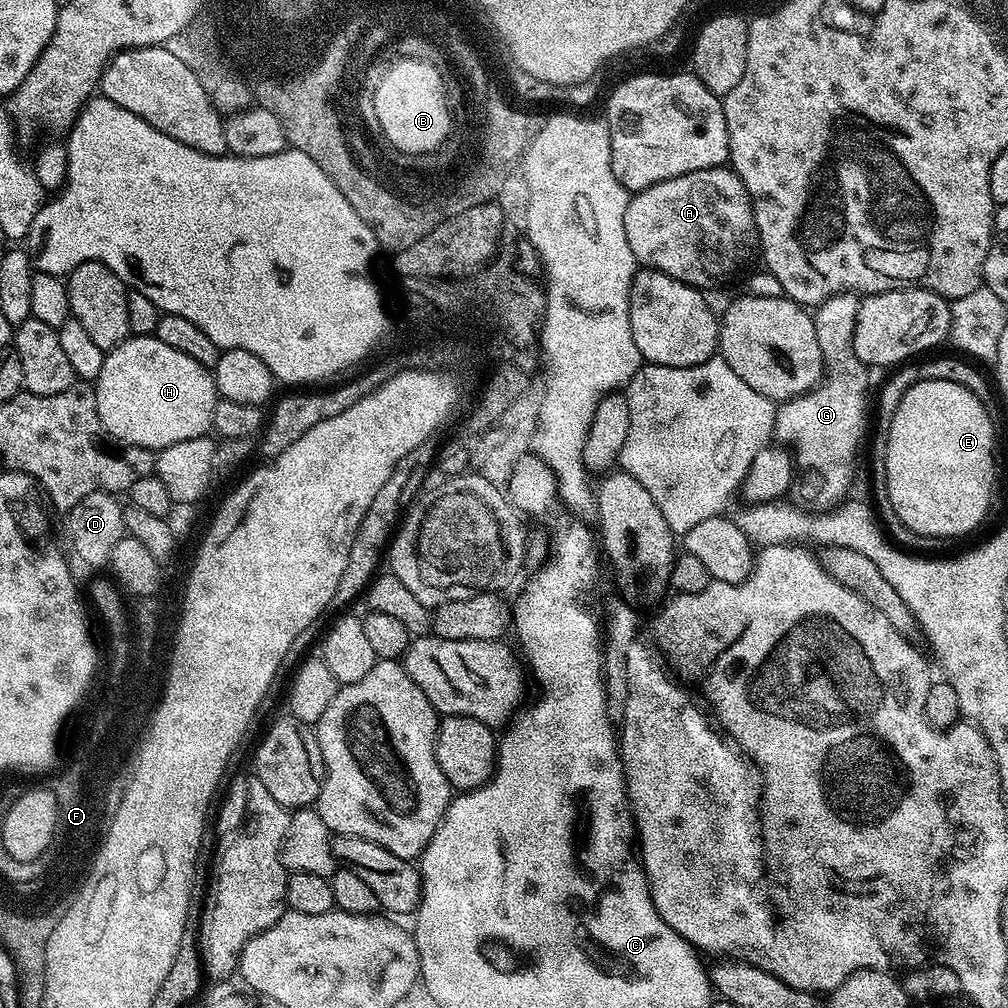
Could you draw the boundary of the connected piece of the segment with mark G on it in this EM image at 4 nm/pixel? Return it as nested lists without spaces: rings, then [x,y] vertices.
[[[840,292],[818,305],[814,319],[826,375],[811,392],[783,401],[776,410],[775,439],[789,449],[796,448],[794,462],[799,472],[794,492],[805,505],[816,510],[831,509],[849,495],[852,474],[847,462],[864,432],[864,419],[870,416],[870,400],[864,397],[868,392],[866,365],[856,357],[852,345],[860,302],[857,293]]]

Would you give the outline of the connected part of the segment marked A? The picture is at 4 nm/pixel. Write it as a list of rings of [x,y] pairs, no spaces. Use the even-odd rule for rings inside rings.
[[[728,166],[707,168],[706,170],[698,170],[685,176],[679,176],[678,178],[663,180],[654,186],[643,188],[641,192],[635,193],[629,199],[628,205],[626,206],[626,242],[630,242],[630,250],[634,250],[634,258],[636,259],[637,265],[643,266],[644,268],[653,268],[662,274],[670,274],[670,278],[678,278],[678,282],[686,282],[692,288],[708,290],[716,285],[724,286],[724,283],[751,258],[752,248],[754,252],[758,244],[756,219],[752,213],[752,200],[748,197],[748,191],[744,189],[736,173]]]

